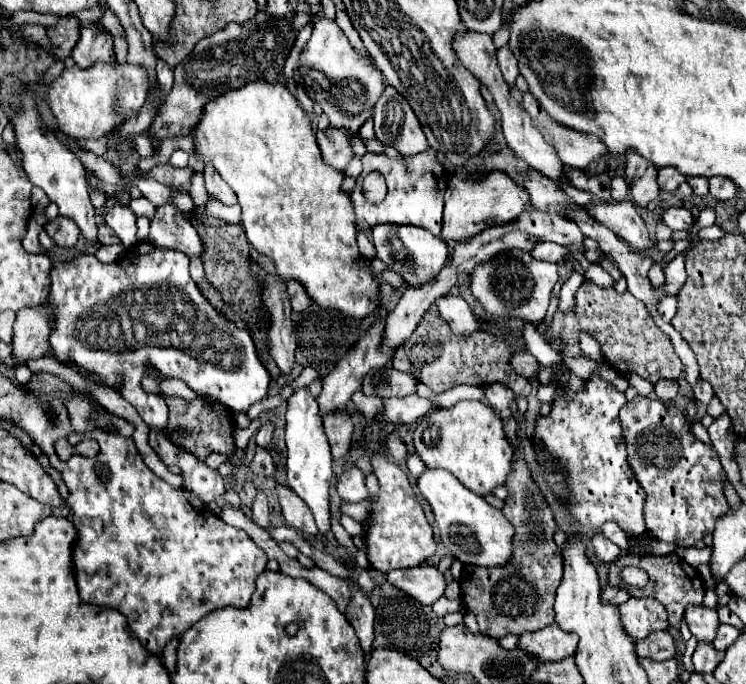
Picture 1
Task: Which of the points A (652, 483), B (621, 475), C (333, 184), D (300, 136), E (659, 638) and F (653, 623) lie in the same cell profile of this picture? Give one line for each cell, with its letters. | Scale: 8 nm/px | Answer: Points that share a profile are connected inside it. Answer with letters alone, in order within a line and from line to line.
A
B
C D
E
F

